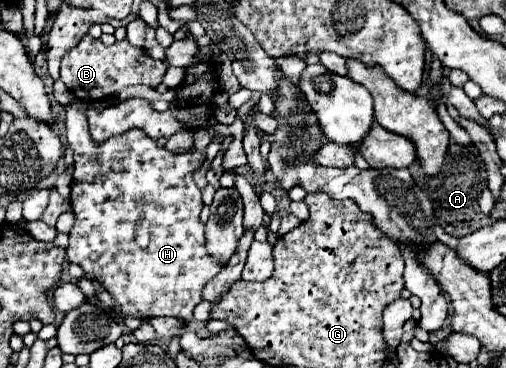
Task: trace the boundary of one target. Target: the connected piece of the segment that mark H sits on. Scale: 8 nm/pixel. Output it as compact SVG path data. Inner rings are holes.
M72 101L70 105L64 107L66 109L66 139L68 139L68 145L72 147L74 151L74 181L72 181L72 193L70 193L70 205L72 205L72 211L76 215L76 221L74 221L74 227L70 231L70 245L68 245L68 261L70 263L78 263L86 275L92 275L96 277L106 289L108 293L112 295L114 299L114 313L116 317L138 317L142 321L148 321L152 317L158 317L158 315L170 315L170 317L176 317L176 319L182 319L184 323L190 323L194 319L192 315L192 309L202 301L202 289L204 285L214 279L224 267L220 267L220 263L216 263L216 259L212 259L212 255L208 255L206 247L204 247L204 223L200 221L200 211L202 211L202 195L200 195L200 189L196 187L194 179L192 179L192 171L198 169L206 155L200 155L196 149L190 151L190 153L170 153L162 147L156 145L156 141L148 139L148 135L144 135L144 131L140 129L132 129L132 131L126 131L124 135L114 135L112 139L96 145L92 139L90 139L90 133L88 133L88 121L86 121L86 103L84 101Z

